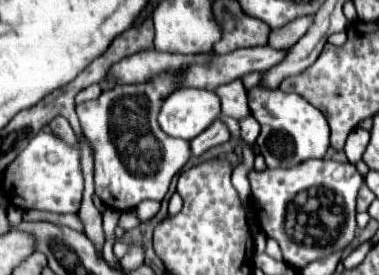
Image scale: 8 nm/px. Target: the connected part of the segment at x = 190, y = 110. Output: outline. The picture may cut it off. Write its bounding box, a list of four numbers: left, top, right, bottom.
[158,89,220,139]

